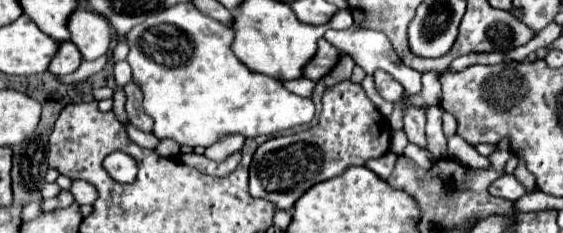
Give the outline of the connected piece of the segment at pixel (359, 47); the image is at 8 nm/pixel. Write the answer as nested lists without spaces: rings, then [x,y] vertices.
[[[348,28],[348,30],[328,30],[326,34],[324,34],[324,38],[330,42],[330,44],[334,44],[338,50],[342,50],[342,52],[346,52],[346,54],[350,54],[350,58],[366,72],[366,77],[362,81],[361,86],[366,92],[368,98],[375,104],[378,110],[384,116],[389,116],[392,111],[389,110],[389,103],[385,103],[385,100],[381,98],[377,93],[373,93],[373,91],[369,91],[369,76],[373,75],[374,70],[384,70],[384,72],[388,72],[392,78],[396,78],[402,86],[404,86],[404,90],[406,92],[410,92],[410,94],[414,94],[414,92],[418,92],[420,90],[420,80],[418,80],[418,72],[416,70],[412,70],[412,68],[408,68],[406,64],[402,64],[402,60],[396,56],[396,52],[394,52],[394,48],[390,48],[390,42],[386,40],[386,36],[382,36],[382,32],[374,32],[374,30],[360,30],[360,28]]]

